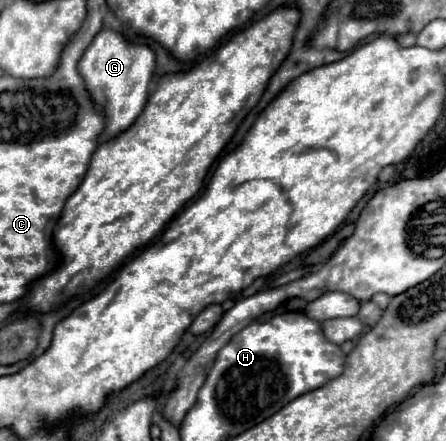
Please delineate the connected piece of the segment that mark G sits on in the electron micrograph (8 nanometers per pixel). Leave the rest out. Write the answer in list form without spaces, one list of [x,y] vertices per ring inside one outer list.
[[[110,28],[100,30],[100,34],[96,34],[96,38],[84,50],[78,62],[78,72],[86,84],[86,90],[96,110],[106,120],[100,138],[116,138],[118,134],[128,130],[128,126],[132,126],[132,122],[138,118],[148,98],[148,86],[154,76],[154,64],[154,52],[148,46],[132,44],[120,32]]]

